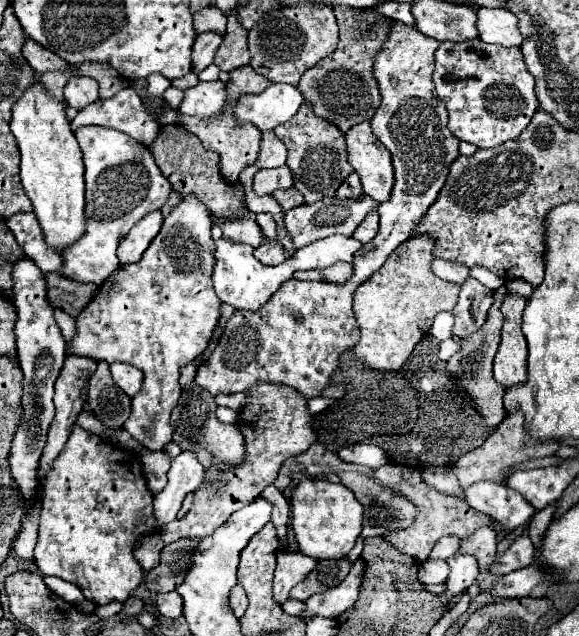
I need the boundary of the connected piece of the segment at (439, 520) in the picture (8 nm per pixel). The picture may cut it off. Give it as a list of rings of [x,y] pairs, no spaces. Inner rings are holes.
[[[402,480],[400,484],[394,486],[394,492],[398,496],[404,496],[406,500],[410,500],[416,508],[418,508],[418,516],[414,520],[412,526],[404,528],[404,530],[396,530],[396,532],[390,532],[386,536],[382,536],[388,544],[396,546],[400,552],[412,556],[414,560],[418,562],[424,562],[430,554],[430,550],[434,548],[434,544],[442,538],[442,536],[458,536],[458,538],[468,538],[476,528],[480,526],[488,526],[492,522],[490,516],[482,514],[482,512],[476,512],[474,508],[470,508],[462,498],[456,498],[456,496],[442,496],[442,492],[430,488],[428,484],[410,484],[406,480]]]

